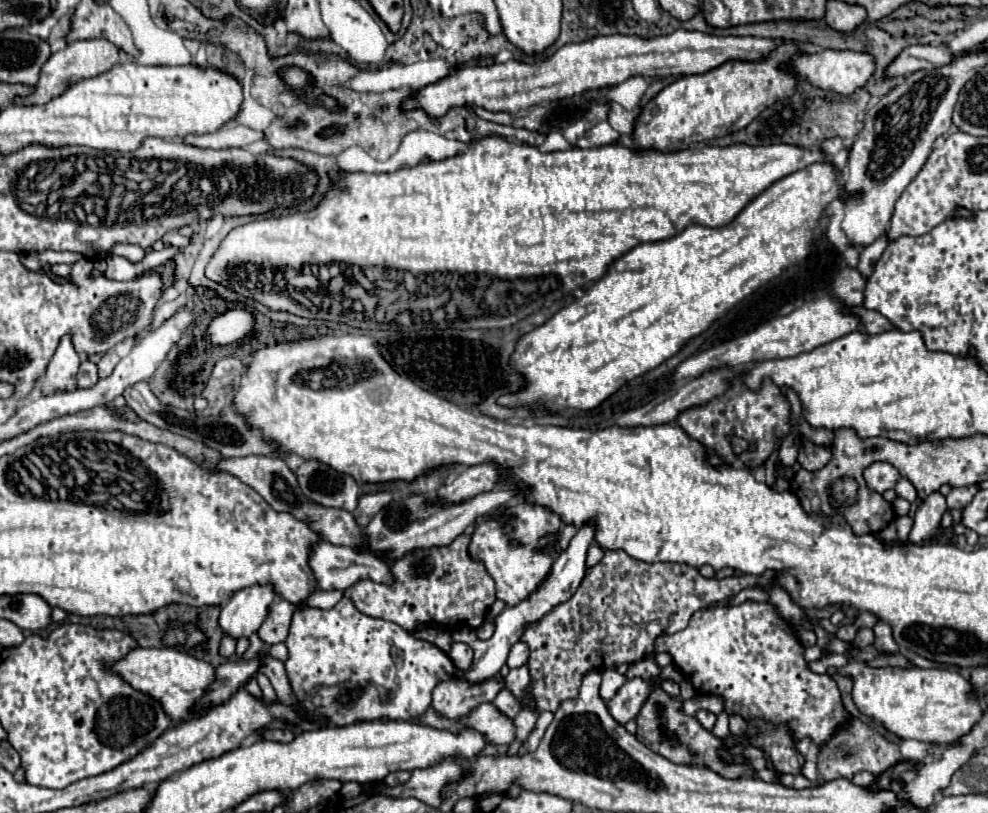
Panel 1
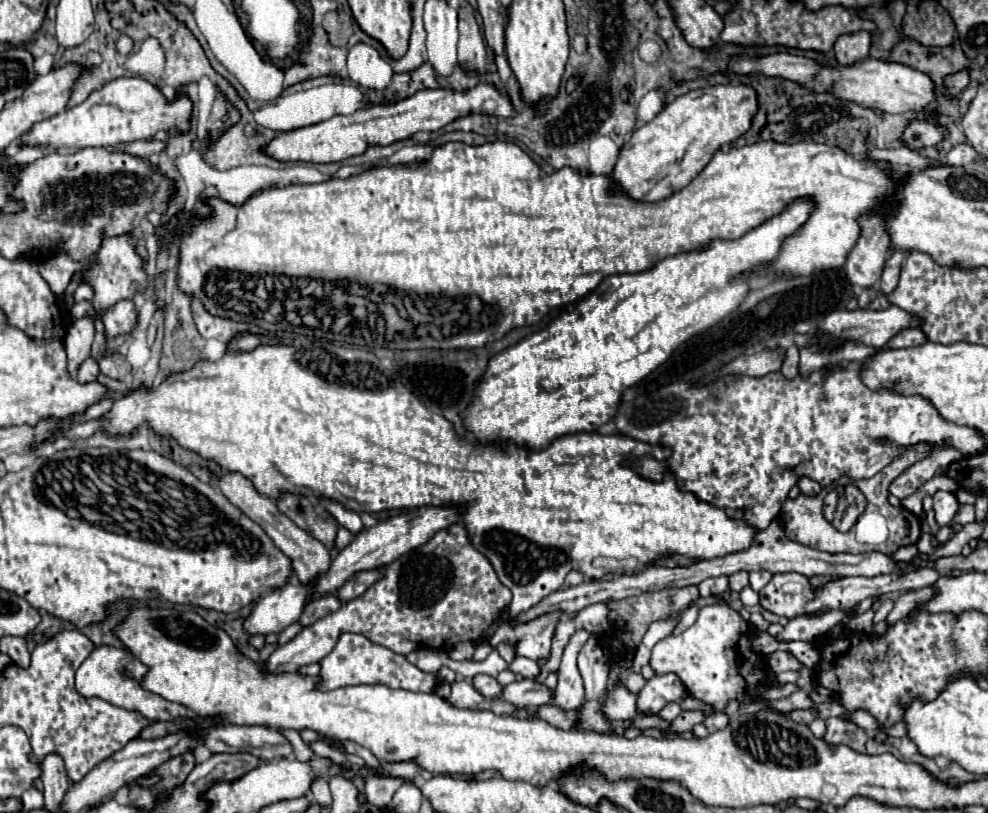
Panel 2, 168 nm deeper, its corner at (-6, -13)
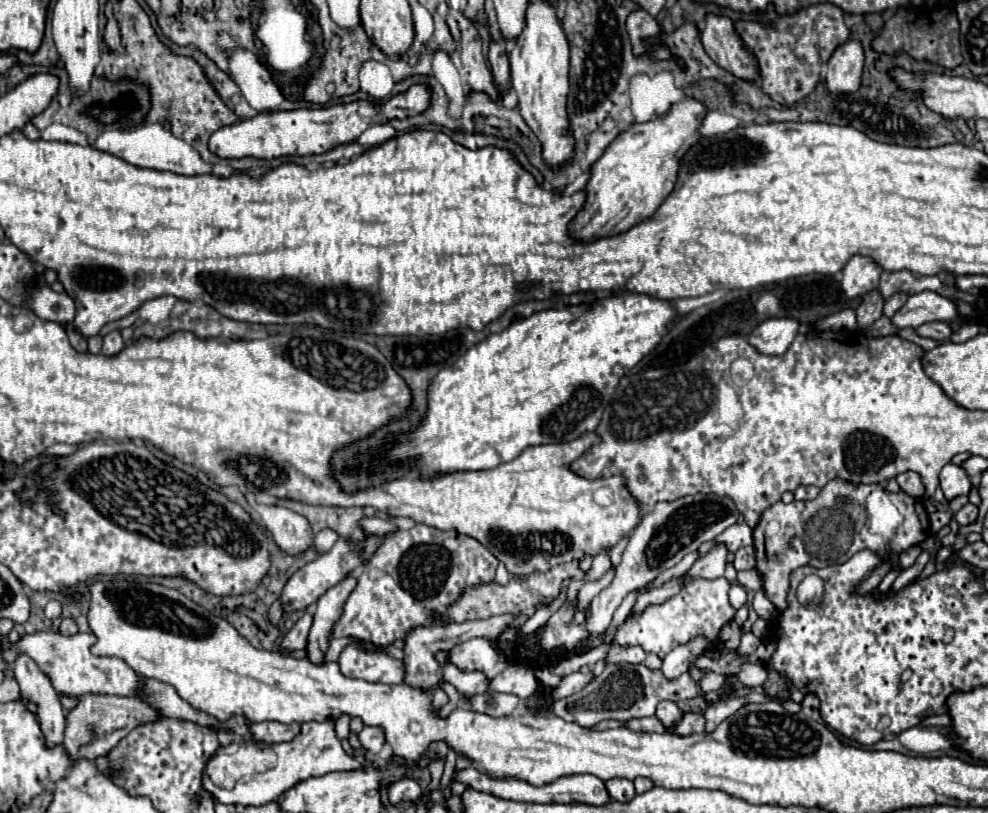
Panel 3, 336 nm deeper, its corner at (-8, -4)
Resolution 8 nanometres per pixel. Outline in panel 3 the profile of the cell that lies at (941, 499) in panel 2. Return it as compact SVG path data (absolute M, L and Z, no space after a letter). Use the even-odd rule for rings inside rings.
M948 462L940 472L940 488L944 490L944 496L952 500L960 494L968 494L972 488L972 482L962 466Z

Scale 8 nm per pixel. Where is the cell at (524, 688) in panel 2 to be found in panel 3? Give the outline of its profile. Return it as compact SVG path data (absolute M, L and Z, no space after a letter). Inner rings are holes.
M574 672L574 674L570 674L570 676L564 676L562 684L560 684L558 688L552 690L552 696L554 696L556 700L560 700L560 698L568 698L568 696L572 696L574 692L582 690L582 688L584 688L586 684L590 684L592 680L594 680L594 674L592 674L592 672L588 672L588 674Z

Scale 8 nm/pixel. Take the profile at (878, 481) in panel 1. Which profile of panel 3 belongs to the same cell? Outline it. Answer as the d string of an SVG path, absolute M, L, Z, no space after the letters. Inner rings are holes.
M906 472L906 474L900 474L896 480L898 480L902 492L906 492L908 496L912 496L912 498L916 498L916 500L922 500L922 498L924 498L926 490L924 490L922 480L918 478L918 474Z

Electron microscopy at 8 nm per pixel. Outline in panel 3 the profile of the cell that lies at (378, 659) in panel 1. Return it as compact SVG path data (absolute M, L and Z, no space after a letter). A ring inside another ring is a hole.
M356 644L348 646L340 660L340 670L348 678L360 678L378 684L398 684L402 682L402 660L394 660L384 652L362 650Z

